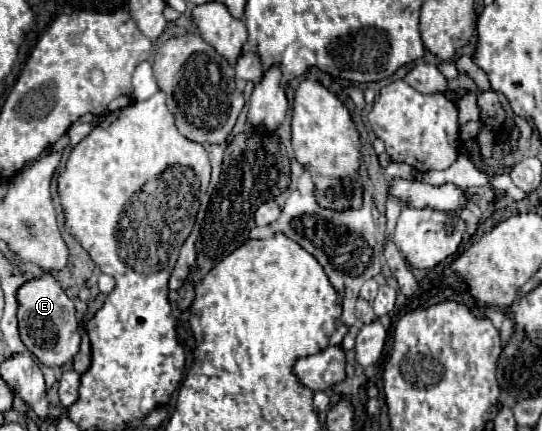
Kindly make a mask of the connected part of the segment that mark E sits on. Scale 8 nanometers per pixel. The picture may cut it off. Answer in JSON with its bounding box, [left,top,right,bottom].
[18,273,80,367]

